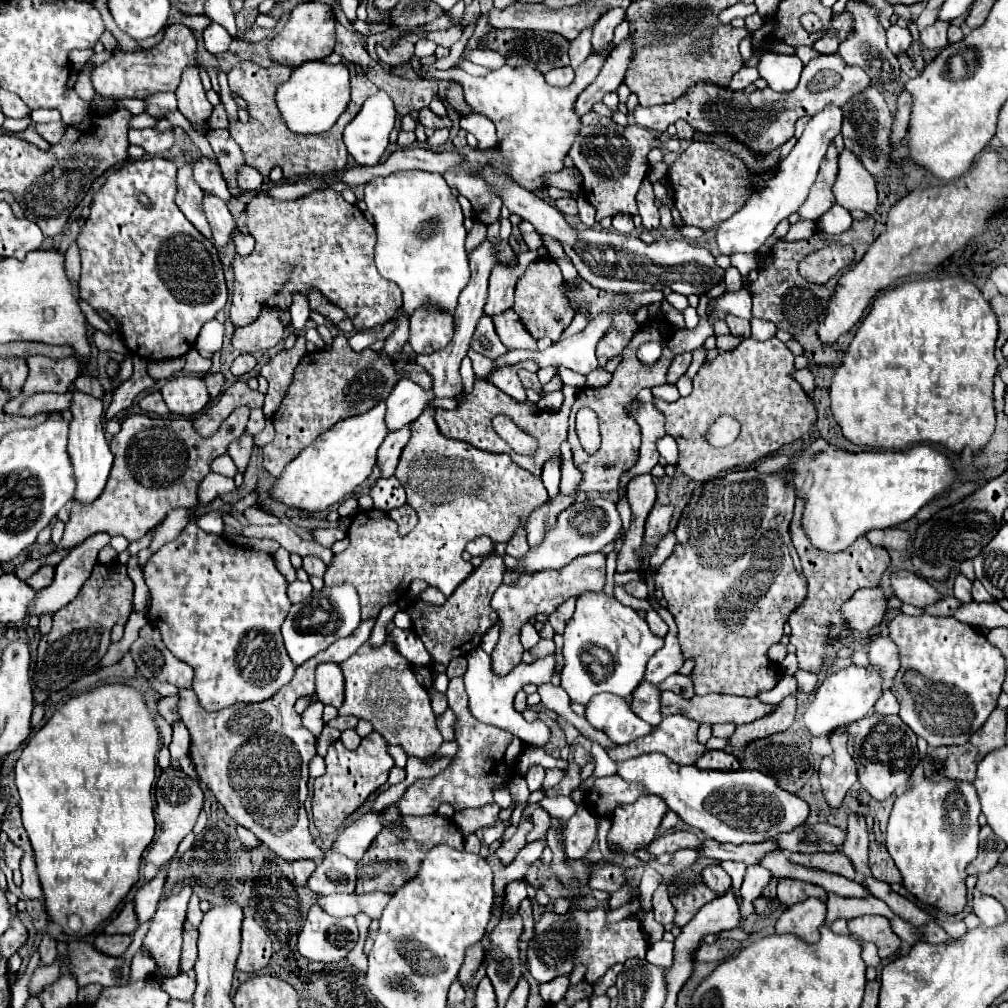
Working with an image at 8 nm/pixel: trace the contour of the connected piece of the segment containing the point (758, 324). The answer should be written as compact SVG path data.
M751 319L751 333L755 339L759 341L765 341L765 339L771 339L775 335L777 327L771 323L771 321L765 321L765 319Z

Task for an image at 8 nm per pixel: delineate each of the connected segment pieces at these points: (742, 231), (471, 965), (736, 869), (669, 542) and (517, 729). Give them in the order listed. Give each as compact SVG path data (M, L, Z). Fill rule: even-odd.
M825 107L819 115L811 119L811 123L805 127L803 135L797 139L797 145L793 151L779 163L775 175L767 181L767 185L749 197L749 201L727 221L723 221L717 229L717 245L723 255L733 253L755 253L765 239L775 231L777 223L787 219L791 213L795 213L801 203L807 199L811 185L815 183L819 163L827 151L827 143L841 131L843 111L839 107Z
M475 943L475 945L467 947L467 951L465 951L465 961L463 961L461 969L459 969L459 981L461 981L463 985L469 985L469 983L471 983L475 971L477 971L477 969L481 967L481 963L483 963L483 957L485 957L485 953L483 953L483 945L481 945L481 943Z
M723 861L721 863L721 867L727 871L727 875L731 877L731 887L735 889L735 893L737 893L737 897L739 897L739 903L743 901L743 897L741 897L741 881L743 881L743 875L745 875L745 869L747 869L747 865L745 863L735 863L735 861Z
M669 531L669 533L657 543L657 547L655 547L649 563L651 563L651 565L659 565L661 561L665 561L665 559L669 557L669 553L671 553L673 547L675 547L675 533Z
M481 647L471 651L467 655L467 661L469 661L469 667L467 667L467 673L465 673L465 689L467 689L467 695L469 695L469 709L471 709L471 713L481 723L505 729L505 731L513 733L527 745L543 746L551 736L550 729L539 719L532 723L527 723L523 717L519 717L519 713L513 709L513 697L515 697L517 689L523 689L525 683L549 683L551 677L553 677L553 671L555 671L555 657L549 655L549 657L537 659L533 663L523 663L521 661L505 677L497 677L495 673L491 673L491 659L489 659L489 655Z

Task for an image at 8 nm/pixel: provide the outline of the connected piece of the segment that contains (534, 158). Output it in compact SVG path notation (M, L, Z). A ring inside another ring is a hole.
M607 51L599 55L589 55L581 67L575 69L575 79L569 87L551 87L544 76L531 65L523 67L501 67L487 77L471 77L462 69L438 70L429 68L421 77L437 80L457 79L463 85L465 103L473 113L489 117L497 127L497 157L495 167L507 165L507 173L515 183L529 191L545 189L545 175L563 169L563 159L567 157L579 129L581 117L575 113L575 101L579 93L593 83Z

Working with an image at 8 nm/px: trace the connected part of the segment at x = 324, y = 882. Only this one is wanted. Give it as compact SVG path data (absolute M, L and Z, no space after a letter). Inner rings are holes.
M327 851L323 861L307 879L307 887L313 893L353 893L357 879L357 863L345 855Z

